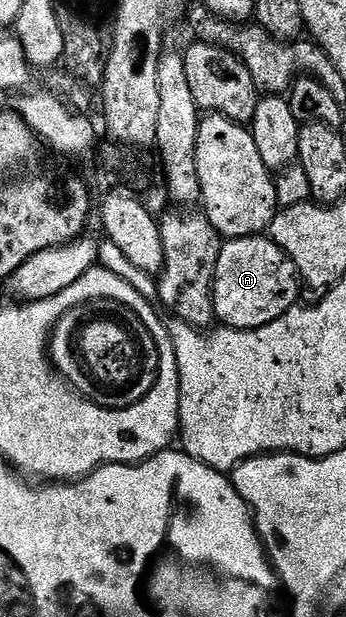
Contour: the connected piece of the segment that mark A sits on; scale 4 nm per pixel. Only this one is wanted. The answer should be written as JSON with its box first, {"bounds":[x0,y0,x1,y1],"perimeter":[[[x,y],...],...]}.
{"bounds":[212,234,302,330],"perimeter":[[[261,234],[258,236],[237,236],[235,238],[228,238],[221,243],[220,253],[218,254],[218,262],[214,270],[212,278],[212,305],[216,311],[215,319],[219,321],[223,327],[226,328],[241,328],[242,330],[250,330],[251,328],[261,328],[270,322],[274,322],[278,318],[282,318],[282,314],[289,312],[297,303],[296,295],[302,292],[302,281],[296,274],[296,267],[294,262],[290,262],[290,258],[284,253],[276,243],[273,242],[267,235]]]}

